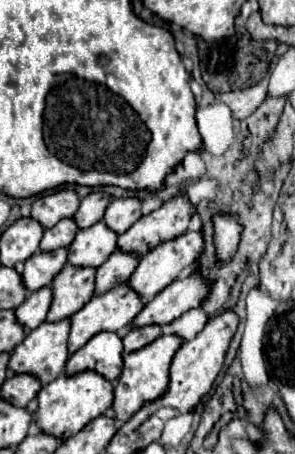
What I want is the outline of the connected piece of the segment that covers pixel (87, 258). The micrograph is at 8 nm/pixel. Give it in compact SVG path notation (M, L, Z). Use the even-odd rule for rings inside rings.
M97 222L91 228L79 230L75 240L69 246L69 264L77 268L99 268L109 254L117 248L117 234L105 226L105 222Z

